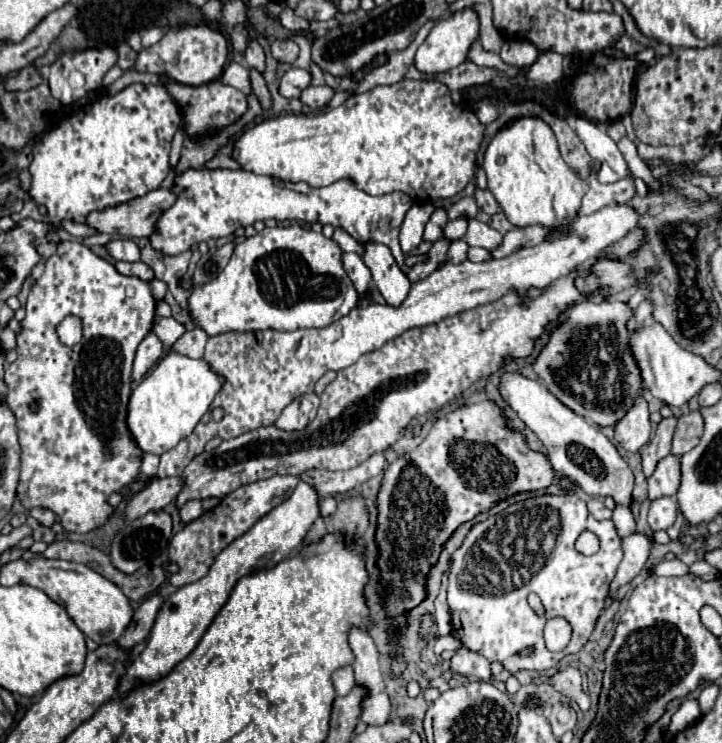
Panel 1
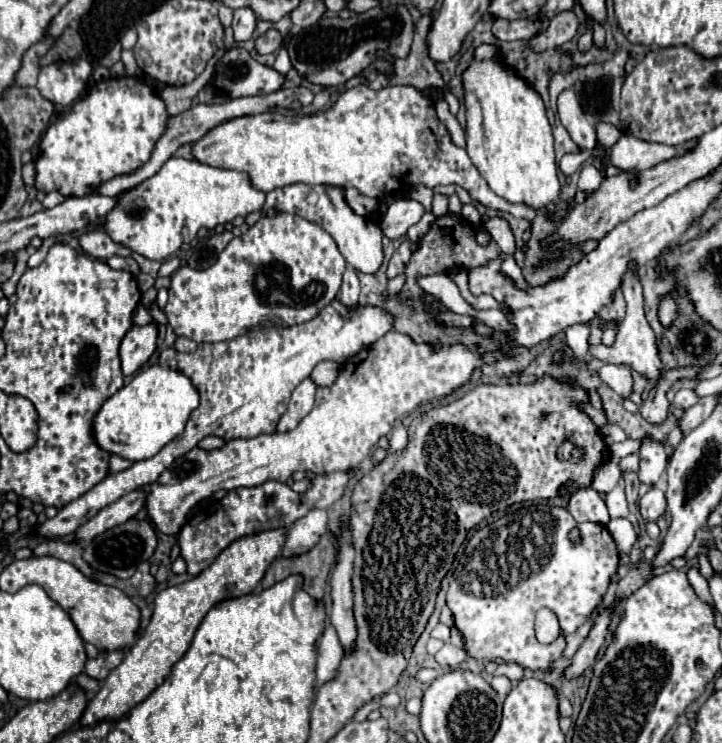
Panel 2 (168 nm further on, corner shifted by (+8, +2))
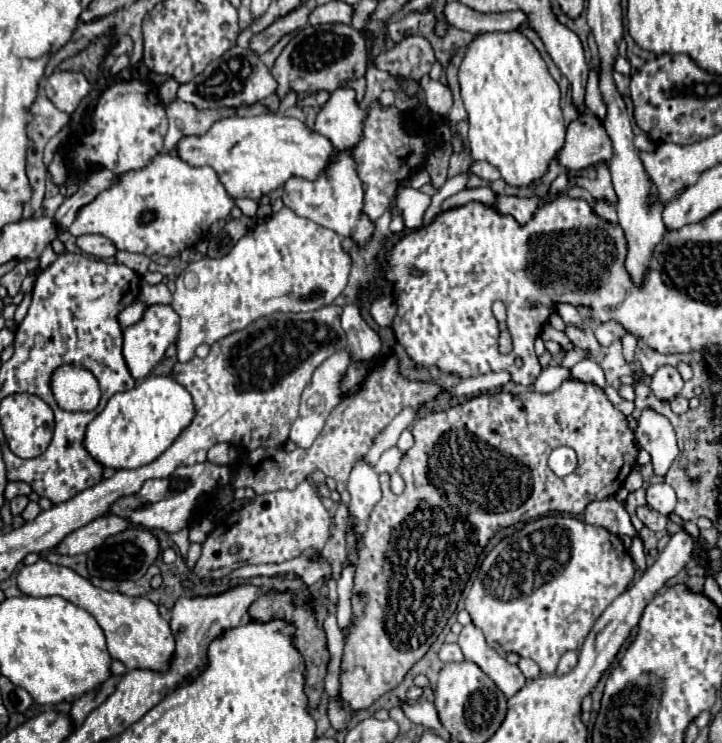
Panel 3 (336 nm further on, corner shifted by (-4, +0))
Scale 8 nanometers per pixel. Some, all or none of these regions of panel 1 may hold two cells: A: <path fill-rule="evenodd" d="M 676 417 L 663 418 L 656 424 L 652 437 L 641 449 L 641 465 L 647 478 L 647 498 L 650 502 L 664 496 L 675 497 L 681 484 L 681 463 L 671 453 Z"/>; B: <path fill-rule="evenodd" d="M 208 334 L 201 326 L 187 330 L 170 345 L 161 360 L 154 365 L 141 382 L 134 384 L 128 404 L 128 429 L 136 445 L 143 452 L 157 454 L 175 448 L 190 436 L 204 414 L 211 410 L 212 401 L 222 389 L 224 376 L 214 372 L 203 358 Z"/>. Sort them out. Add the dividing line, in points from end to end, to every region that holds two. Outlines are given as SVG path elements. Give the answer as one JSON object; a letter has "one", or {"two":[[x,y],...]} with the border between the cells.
{"A":{"two":[[671,453],[655,465],[649,478]]},"B":{"two":[[167,352],[176,351],[190,357],[202,357]]}}

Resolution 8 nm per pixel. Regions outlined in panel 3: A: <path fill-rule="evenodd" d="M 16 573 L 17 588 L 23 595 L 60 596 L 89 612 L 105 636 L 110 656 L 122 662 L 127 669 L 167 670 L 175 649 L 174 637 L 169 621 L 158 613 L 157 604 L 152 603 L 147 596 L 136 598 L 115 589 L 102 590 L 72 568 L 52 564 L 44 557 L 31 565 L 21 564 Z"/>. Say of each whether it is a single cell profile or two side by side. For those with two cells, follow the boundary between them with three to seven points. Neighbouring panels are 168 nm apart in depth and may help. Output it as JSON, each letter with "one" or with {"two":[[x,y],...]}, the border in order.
{"A":"one"}

